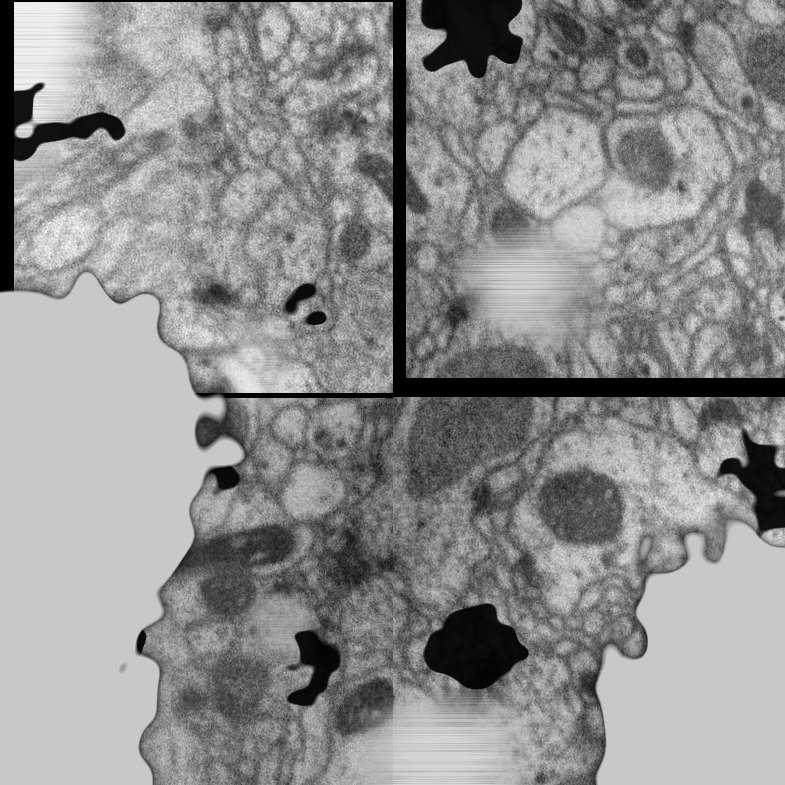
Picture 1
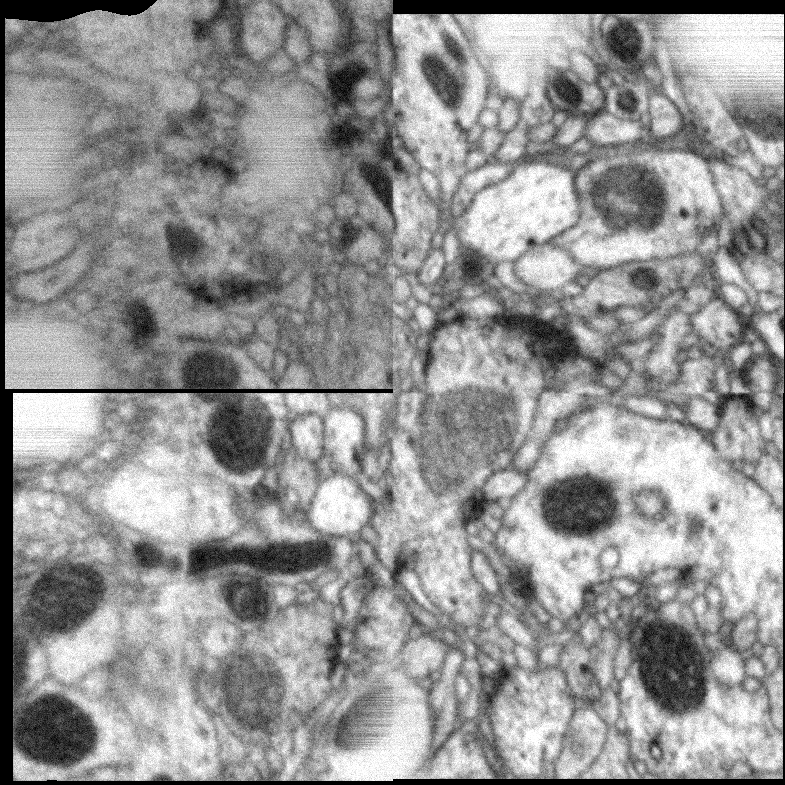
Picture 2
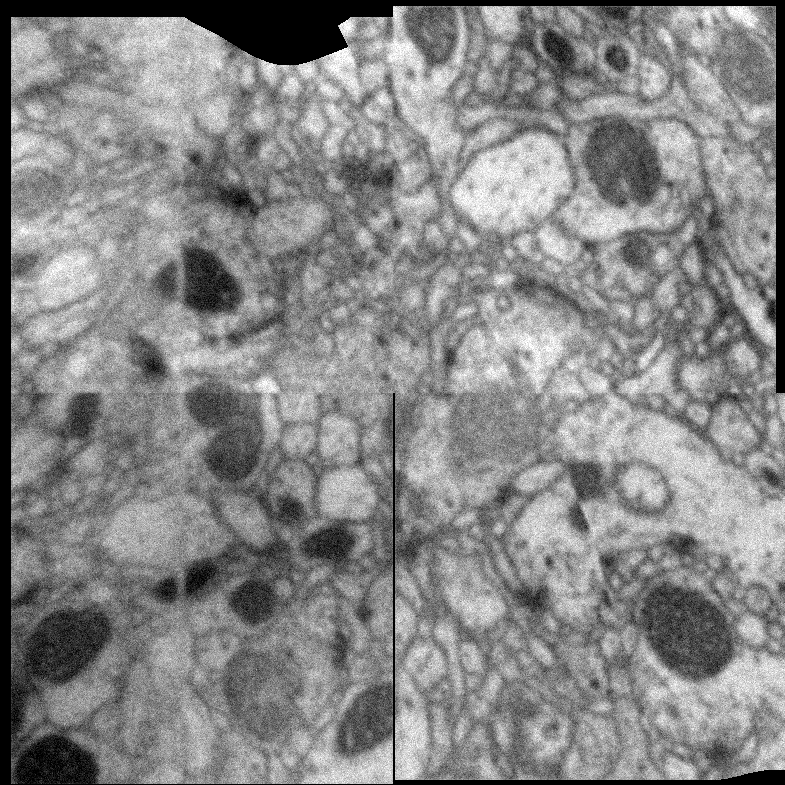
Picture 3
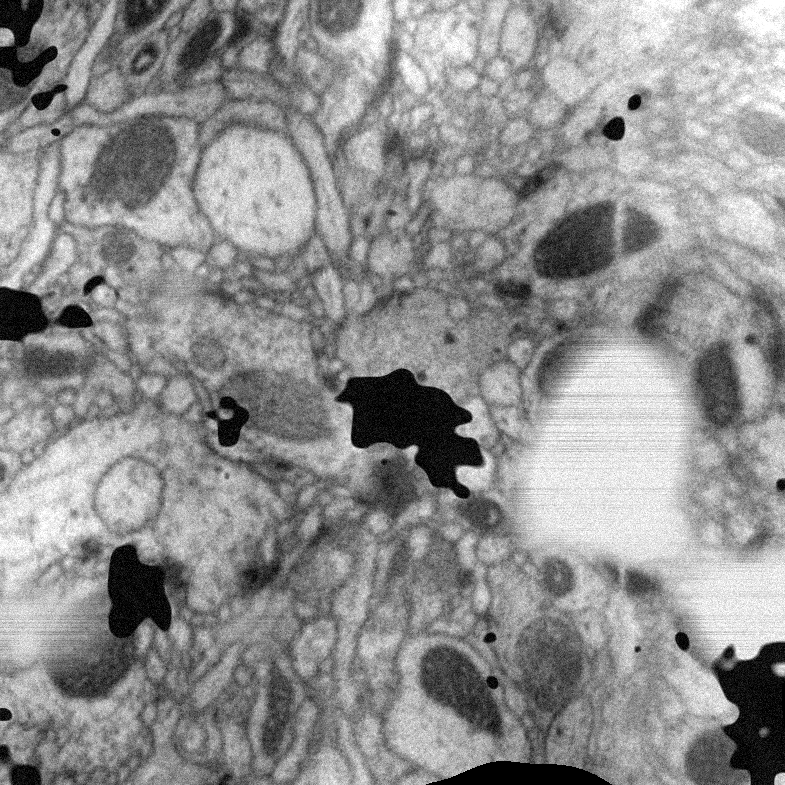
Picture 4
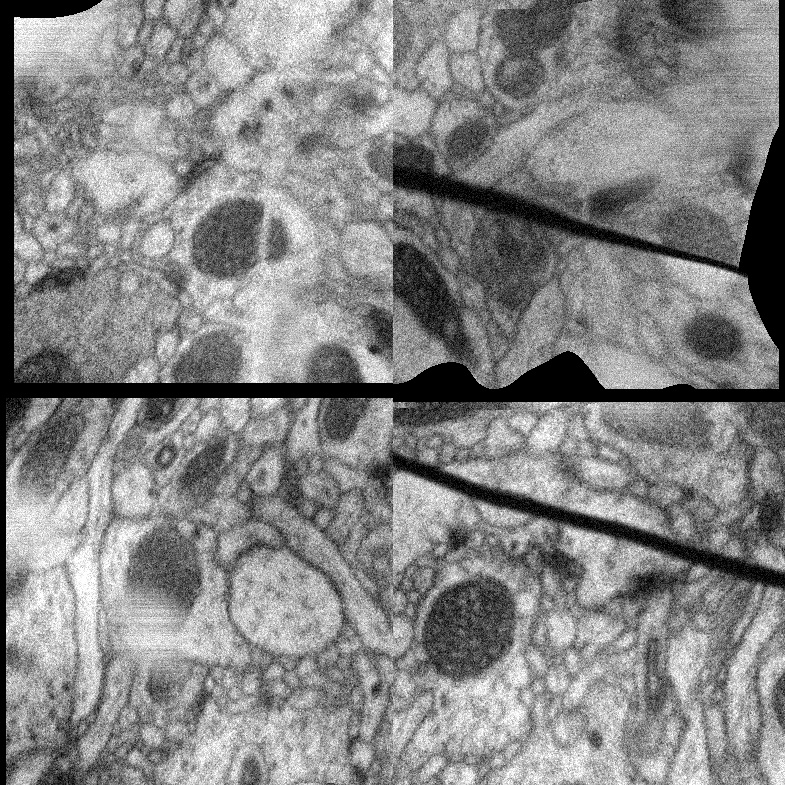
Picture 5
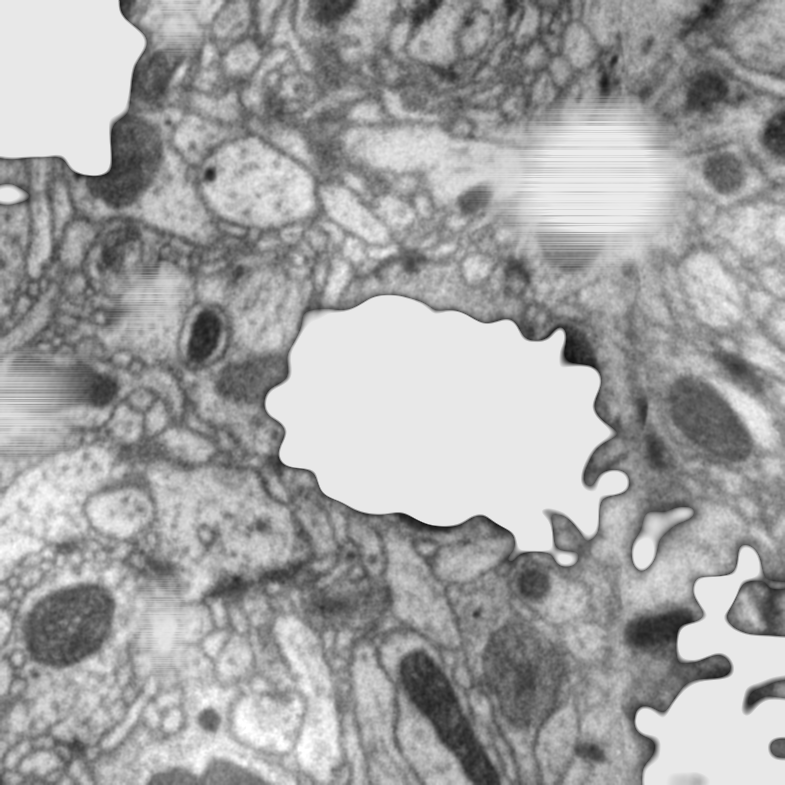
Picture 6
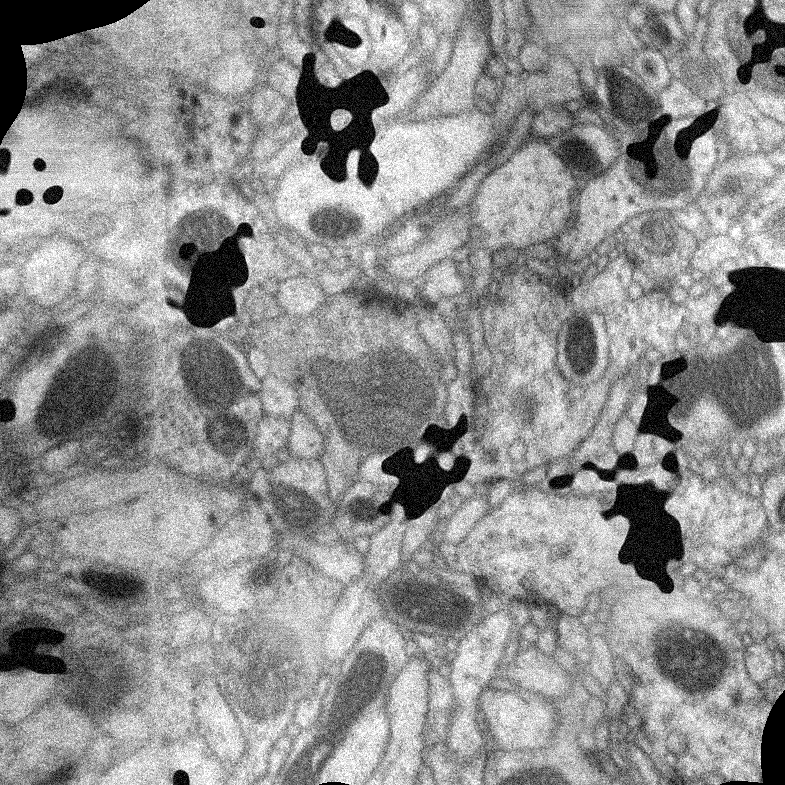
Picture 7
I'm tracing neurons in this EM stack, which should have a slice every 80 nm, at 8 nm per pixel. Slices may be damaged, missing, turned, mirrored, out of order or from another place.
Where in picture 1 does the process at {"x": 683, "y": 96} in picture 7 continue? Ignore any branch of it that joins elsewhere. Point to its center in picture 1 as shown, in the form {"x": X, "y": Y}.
{"x": 676, "y": 72}

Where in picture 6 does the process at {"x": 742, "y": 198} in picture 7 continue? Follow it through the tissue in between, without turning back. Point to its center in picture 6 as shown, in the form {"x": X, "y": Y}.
{"x": 61, "y": 211}

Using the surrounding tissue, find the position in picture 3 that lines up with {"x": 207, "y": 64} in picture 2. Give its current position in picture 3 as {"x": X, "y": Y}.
{"x": 230, "y": 94}

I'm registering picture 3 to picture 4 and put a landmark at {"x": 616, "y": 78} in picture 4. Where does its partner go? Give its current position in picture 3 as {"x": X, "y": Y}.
{"x": 182, "y": 115}

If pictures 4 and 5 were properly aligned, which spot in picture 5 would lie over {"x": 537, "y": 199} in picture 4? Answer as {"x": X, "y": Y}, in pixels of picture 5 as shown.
{"x": 204, "y": 185}

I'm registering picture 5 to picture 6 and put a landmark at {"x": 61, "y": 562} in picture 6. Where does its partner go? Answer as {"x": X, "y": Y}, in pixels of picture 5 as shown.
{"x": 450, "y": 558}

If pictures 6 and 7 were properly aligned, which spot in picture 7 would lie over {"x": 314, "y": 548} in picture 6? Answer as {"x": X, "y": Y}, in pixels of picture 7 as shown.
{"x": 455, "y": 555}

